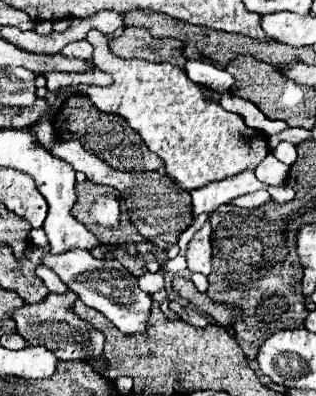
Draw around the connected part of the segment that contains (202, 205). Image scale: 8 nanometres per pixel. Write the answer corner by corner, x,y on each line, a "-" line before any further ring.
246,171
246,173
238,175
238,177
230,177
230,179
224,179
224,181
210,183
206,187
194,189
194,191
190,191
190,195
192,195
192,219
196,219
202,213
210,215
220,205
230,203
232,199
236,199
240,195
260,191
260,189
268,189
268,187
264,187
256,179
256,175
250,173
250,171

